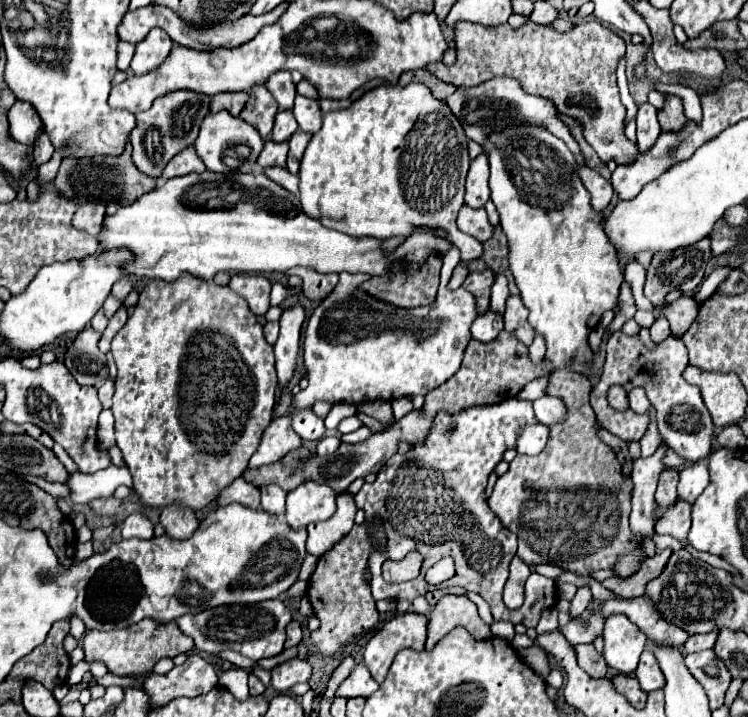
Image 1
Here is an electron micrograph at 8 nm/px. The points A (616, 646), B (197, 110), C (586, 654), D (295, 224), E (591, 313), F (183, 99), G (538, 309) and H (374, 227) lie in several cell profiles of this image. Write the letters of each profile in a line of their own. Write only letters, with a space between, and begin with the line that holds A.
A
B F
C
D
E G
H

